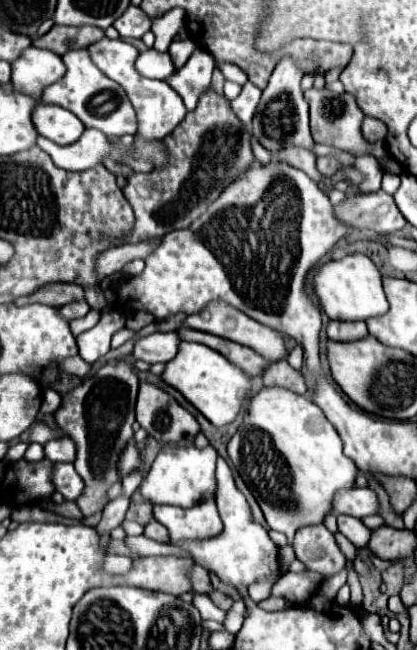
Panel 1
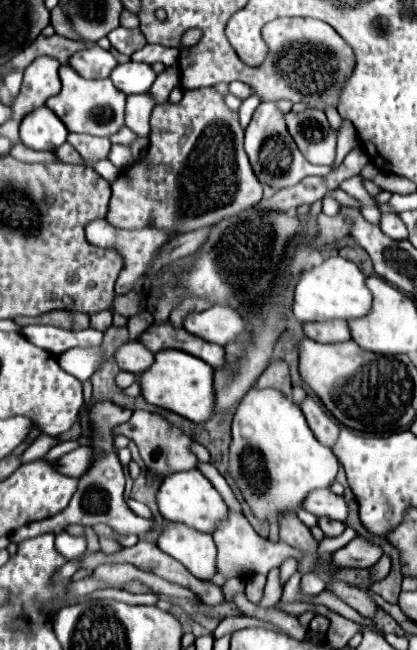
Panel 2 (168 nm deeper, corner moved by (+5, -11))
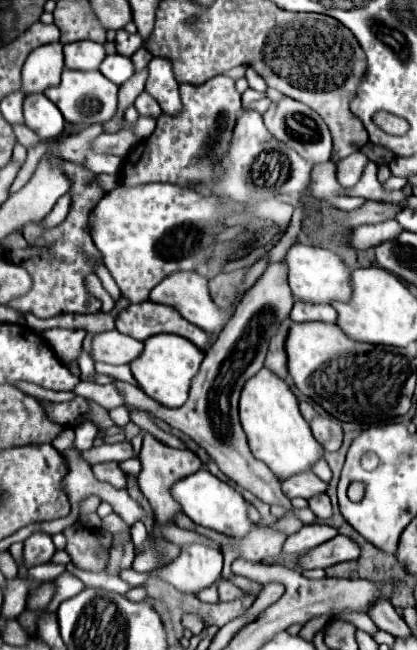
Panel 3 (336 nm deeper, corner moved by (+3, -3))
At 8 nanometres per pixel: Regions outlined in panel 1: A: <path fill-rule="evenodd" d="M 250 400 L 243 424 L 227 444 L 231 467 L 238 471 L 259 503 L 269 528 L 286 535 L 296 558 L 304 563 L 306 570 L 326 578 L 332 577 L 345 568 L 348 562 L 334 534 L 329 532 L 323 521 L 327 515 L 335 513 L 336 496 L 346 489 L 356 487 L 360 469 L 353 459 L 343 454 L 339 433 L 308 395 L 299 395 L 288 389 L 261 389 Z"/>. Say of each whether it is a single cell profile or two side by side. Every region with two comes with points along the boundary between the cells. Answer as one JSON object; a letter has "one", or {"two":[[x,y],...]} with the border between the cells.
{"A":{"two":[[322,524],[301,527],[293,535],[292,543]]}}

